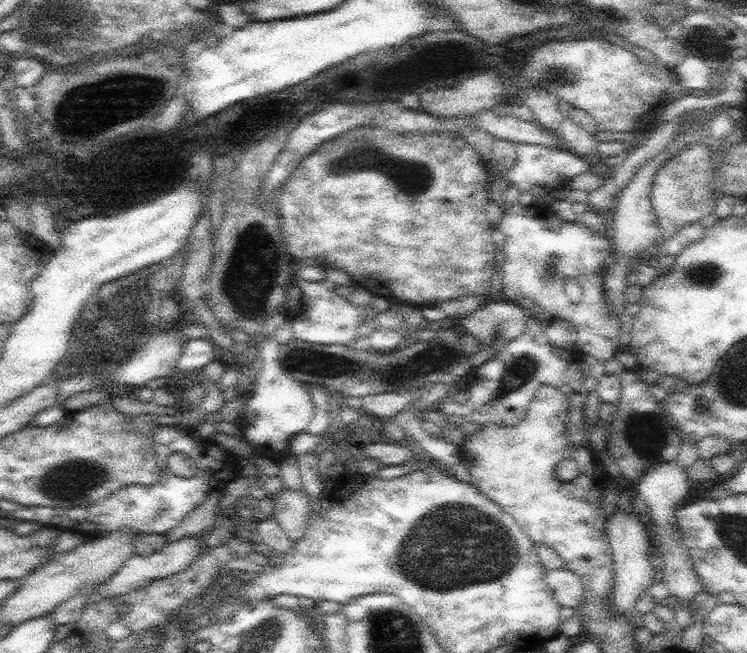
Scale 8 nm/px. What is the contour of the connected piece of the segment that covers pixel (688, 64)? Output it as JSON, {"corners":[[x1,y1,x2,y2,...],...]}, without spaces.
{"corners":[[687,54,686,58,679,62,675,73,679,76,679,82,685,88,685,93,690,90,707,90,712,88,710,74,712,68,704,62,703,58]]}

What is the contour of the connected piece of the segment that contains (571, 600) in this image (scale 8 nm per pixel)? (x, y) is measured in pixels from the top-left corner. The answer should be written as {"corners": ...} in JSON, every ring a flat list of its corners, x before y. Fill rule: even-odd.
{"corners":[[568,568,546,573,547,585,563,607,580,608,584,598,582,577]]}

